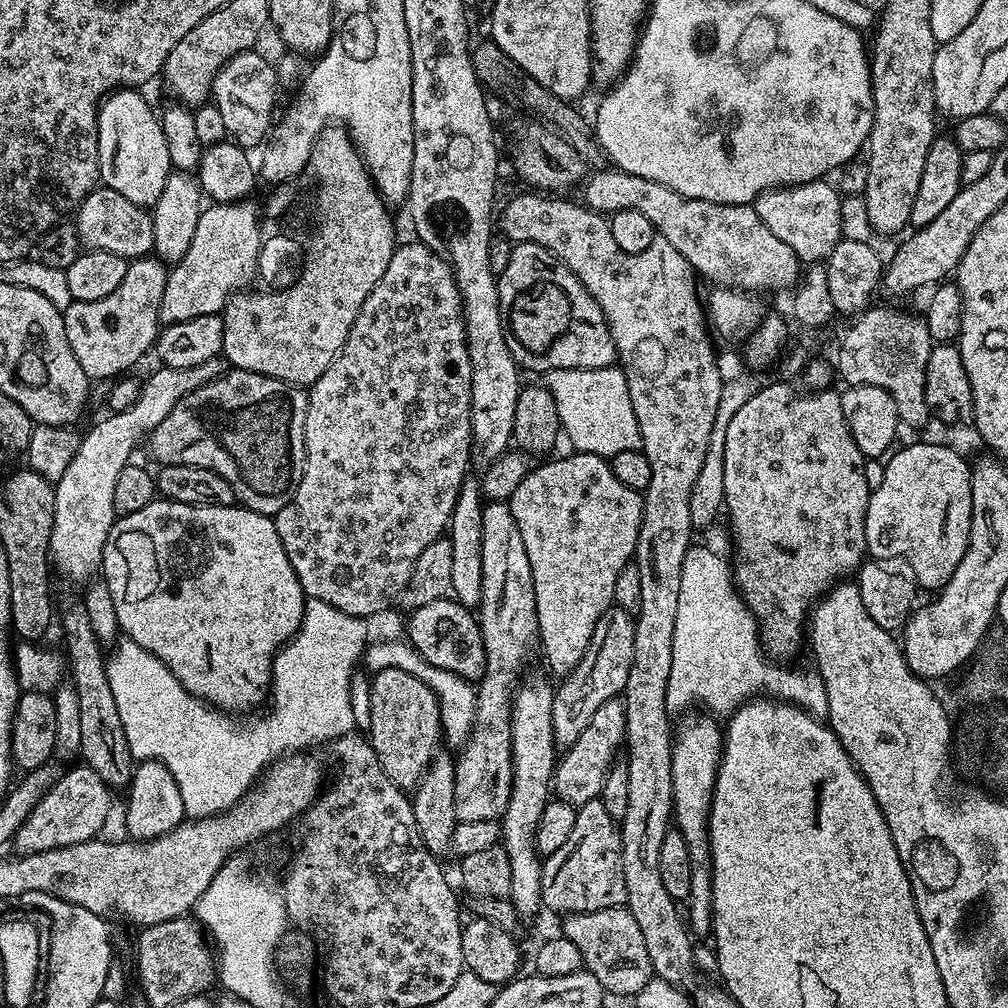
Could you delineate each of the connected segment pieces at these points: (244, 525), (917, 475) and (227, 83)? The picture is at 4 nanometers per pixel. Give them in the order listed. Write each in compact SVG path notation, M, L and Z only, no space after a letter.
M163 498L151 500L142 510L138 510L138 514L121 516L113 524L108 535L108 545L104 547L102 578L107 582L110 594L114 598L114 610L118 614L120 632L127 639L138 642L142 650L146 650L154 658L162 661L170 670L170 674L174 674L174 678L182 682L187 692L229 714L251 713L256 710L251 708L258 707L260 703L263 705L269 699L272 686L272 660L277 652L295 636L300 623L304 620L306 597L298 582L298 574L294 574L294 566L290 566L290 558L286 558L286 550L282 550L282 538L278 538L275 519L243 506L230 508L194 506Z
M908 444L905 448L898 448L884 464L882 486L872 490L868 497L867 555L874 560L905 560L913 567L921 589L939 590L950 582L950 574L958 570L958 562L962 562L962 554L968 549L972 521L972 469L969 461L964 461L954 449L944 444Z
M260 50L239 52L222 66L222 70L218 70L212 83L211 99L222 114L227 135L241 148L252 150L255 144L260 146L265 143L277 111L276 84L278 85L277 69L273 61L271 64Z

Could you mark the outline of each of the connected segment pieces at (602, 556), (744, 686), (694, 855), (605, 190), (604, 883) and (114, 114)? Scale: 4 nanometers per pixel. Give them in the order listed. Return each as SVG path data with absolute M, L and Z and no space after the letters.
M573 451L571 455L564 456L561 460L549 459L544 462L549 462L549 464L544 464L541 468L533 467L526 474L526 478L522 478L522 482L518 482L518 488L506 501L514 514L514 522L518 522L518 530L522 533L522 542L526 546L526 558L530 558L530 574L534 574L534 602L540 631L538 644L541 649L544 647L544 660L556 678L570 675L574 666L578 666L578 662L582 660L582 654L586 654L586 646L590 646L590 638L594 634L594 626L598 622L598 618L602 618L602 614L606 614L606 610L613 607L614 582L618 582L618 574L622 571L622 566L629 564L636 555L636 543L644 513L643 495L639 491L631 489L630 486L623 485L615 477L611 463L605 457L577 451Z
M693 543L686 550L686 558L682 558L678 618L674 618L674 658L670 661L670 682L666 686L669 713L677 714L695 700L708 708L735 710L764 693L795 704L817 720L827 721L828 695L820 673L812 666L788 667L792 666L785 666L765 653L756 615L737 592L729 561L724 561L714 549Z
M692 716L684 725L679 725L678 731L674 736L674 743L672 745L672 781L674 782L674 798L672 799L672 811L674 813L674 828L682 834L682 838L686 838L686 846L690 849L690 862L692 863L690 872L690 890L692 893L688 895L686 901L686 920L690 925L691 931L695 933L697 937L707 937L712 931L712 838L709 832L709 820L712 814L712 795L714 794L714 782L716 781L716 771L720 765L720 754L724 750L724 733L721 725L716 725L714 721L708 716Z
M612 166L593 171L591 175L582 184L582 203L585 208L601 214L638 210L638 214L650 218L650 222L656 227L656 234L666 238L666 242L670 242L670 246L674 246L674 250L678 250L678 254L682 254L686 262L690 262L697 277L704 279L705 276L706 279L713 280L713 285L758 294L762 292L762 288L791 289L802 275L802 262L794 254L794 250L790 250L790 246L786 246L786 242L781 242L766 226L766 222L758 218L751 203L687 200L682 194L670 190L670 186L662 186L645 176L622 172Z
M594 799L579 805L576 809L572 833L566 837L566 843L554 854L543 857L542 894L540 903L545 909L559 914L573 912L593 912L603 908L619 908L626 905L626 878L622 878L622 842L618 822L606 810L601 800Z
M122 88L109 92L98 109L98 162L99 183L110 190L118 190L126 202L134 202L140 208L151 209L158 202L166 186L166 178L174 169L170 153L166 150L166 138L162 134L157 109L148 105L143 91Z

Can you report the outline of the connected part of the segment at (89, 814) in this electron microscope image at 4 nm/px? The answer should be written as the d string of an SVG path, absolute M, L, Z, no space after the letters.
M86 766L72 768L69 772L61 771L48 793L34 806L34 810L22 822L14 837L15 851L19 855L34 854L54 850L62 846L74 846L87 840L97 839L112 812L113 789L109 788L94 770Z

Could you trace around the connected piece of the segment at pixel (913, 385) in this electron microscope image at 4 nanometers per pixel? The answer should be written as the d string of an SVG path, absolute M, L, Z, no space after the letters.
M869 307L855 317L848 333L840 340L834 368L845 385L881 387L897 406L899 423L906 429L920 428L930 413L926 406L926 362L930 362L933 341L923 315L895 312L892 308Z

